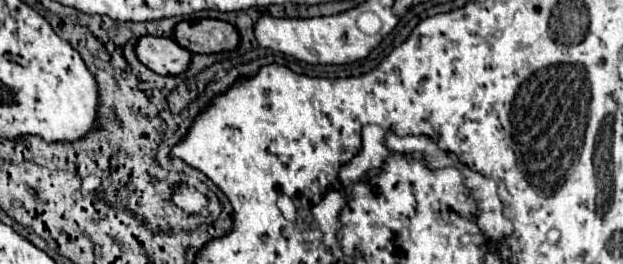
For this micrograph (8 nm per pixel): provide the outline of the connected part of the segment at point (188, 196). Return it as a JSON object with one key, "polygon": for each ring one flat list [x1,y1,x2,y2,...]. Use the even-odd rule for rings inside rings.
{"polygon":[[179,182,173,188,171,202,183,214,195,214,195,216,197,214,201,214,201,216,209,214,209,198,207,198,207,194,197,190,195,186,191,186,187,182]]}

